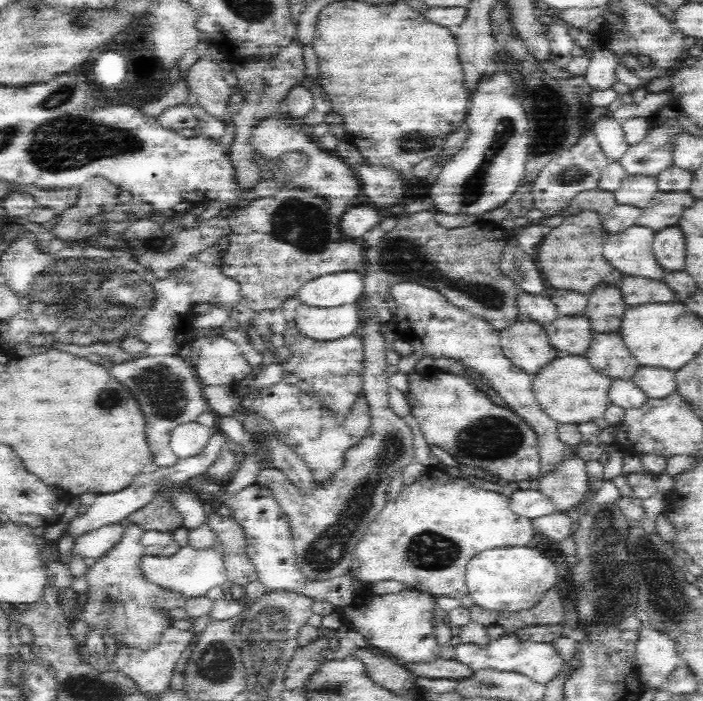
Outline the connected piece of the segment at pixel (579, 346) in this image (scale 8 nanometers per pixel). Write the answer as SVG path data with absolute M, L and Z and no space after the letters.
M564 316L550 324L542 325L542 329L557 351L562 350L574 356L583 356L593 336L590 320L586 316Z

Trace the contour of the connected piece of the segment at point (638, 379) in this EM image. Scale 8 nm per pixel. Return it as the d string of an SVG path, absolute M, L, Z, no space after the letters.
M639 367L632 376L636 386L644 392L646 399L662 399L675 393L675 371L656 367Z

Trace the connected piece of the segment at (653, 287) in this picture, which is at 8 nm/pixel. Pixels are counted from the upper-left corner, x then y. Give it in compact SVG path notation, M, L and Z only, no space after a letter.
M626 276L622 282L618 282L620 294L624 304L638 306L638 304L650 304L650 300L658 302L674 302L674 292L662 280L650 280L642 276Z

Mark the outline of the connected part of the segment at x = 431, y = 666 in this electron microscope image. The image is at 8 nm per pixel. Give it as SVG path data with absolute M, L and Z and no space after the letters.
M442 657L428 664L408 663L408 666L414 676L425 677L426 679L454 679L458 682L466 682L474 676L474 671L465 664Z

